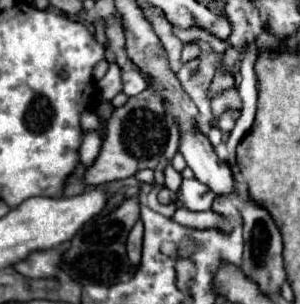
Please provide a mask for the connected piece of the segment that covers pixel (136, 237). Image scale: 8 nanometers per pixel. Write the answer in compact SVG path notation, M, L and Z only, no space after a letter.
M138 220L134 224L134 228L130 230L128 234L128 240L126 240L126 248L128 248L128 258L132 264L138 264L140 262L140 252L142 252L142 222Z

